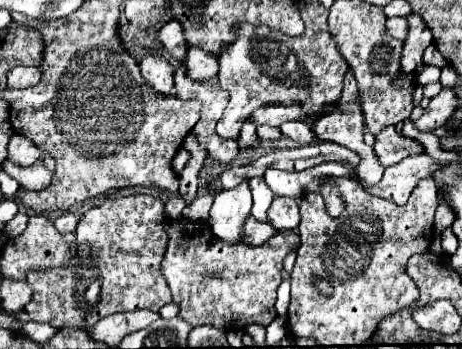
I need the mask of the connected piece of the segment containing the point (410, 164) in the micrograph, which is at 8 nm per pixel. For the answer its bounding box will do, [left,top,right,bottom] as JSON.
[368,153,442,205]

